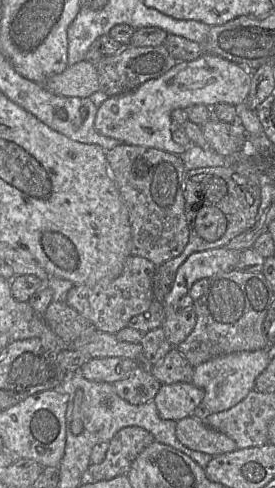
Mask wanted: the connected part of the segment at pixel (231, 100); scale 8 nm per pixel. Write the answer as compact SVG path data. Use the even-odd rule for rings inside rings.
M204 53L199 58L188 62L177 62L168 72L160 77L149 80L131 92L109 97L99 107L95 116L95 130L103 136L120 140L125 145L144 146L180 155L187 148L173 141L172 131L175 130L171 113L176 109L186 110L192 105L212 107L219 103L237 106L246 101L252 83L252 72L243 66L221 56Z

